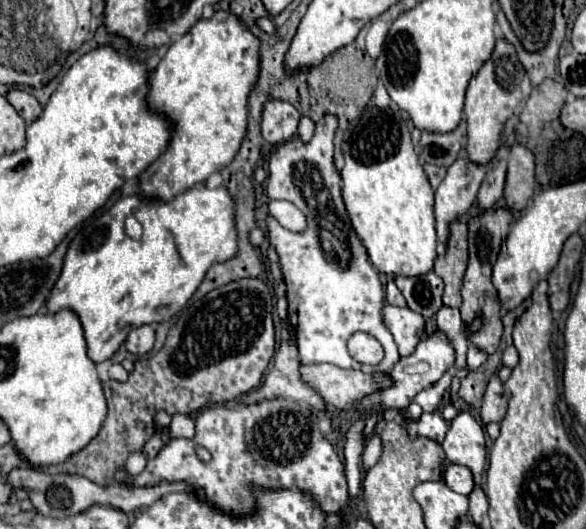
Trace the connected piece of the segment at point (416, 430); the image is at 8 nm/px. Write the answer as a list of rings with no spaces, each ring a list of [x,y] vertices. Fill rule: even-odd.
[[[422,413],[418,421],[402,421],[402,425],[408,429],[412,437],[428,437],[436,443],[442,443],[448,431],[448,423],[442,419],[440,413]]]

